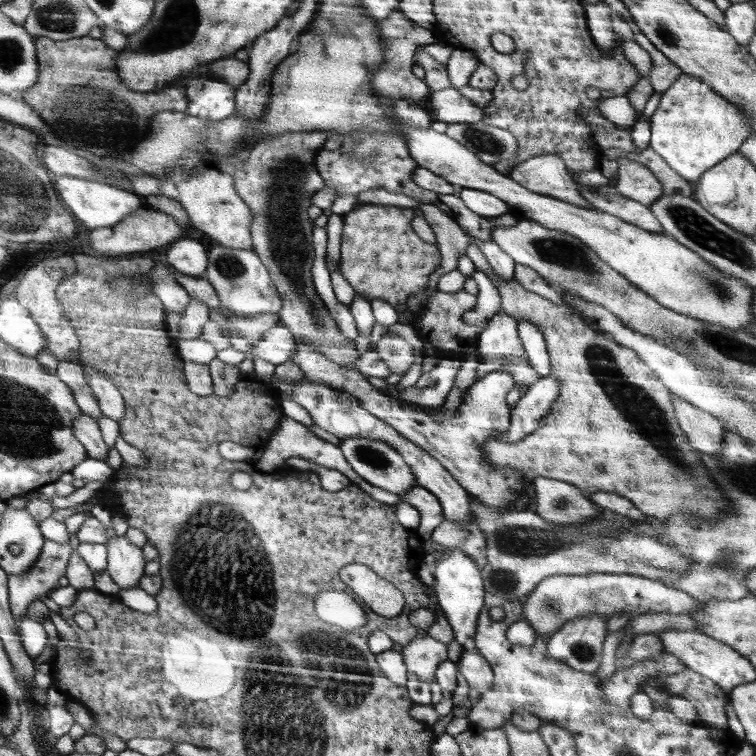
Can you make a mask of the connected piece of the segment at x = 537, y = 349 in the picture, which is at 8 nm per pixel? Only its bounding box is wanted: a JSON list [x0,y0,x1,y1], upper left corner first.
[517,320,551,379]

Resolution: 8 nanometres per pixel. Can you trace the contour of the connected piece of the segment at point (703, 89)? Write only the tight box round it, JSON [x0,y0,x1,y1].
[649,73,752,181]

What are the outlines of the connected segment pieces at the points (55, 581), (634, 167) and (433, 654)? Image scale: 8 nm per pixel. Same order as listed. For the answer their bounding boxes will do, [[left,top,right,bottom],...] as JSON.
[[10,539,75,622],[615,159,663,206],[402,636,448,684]]

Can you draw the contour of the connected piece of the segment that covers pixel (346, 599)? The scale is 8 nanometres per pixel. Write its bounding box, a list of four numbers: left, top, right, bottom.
[315,591,368,630]

